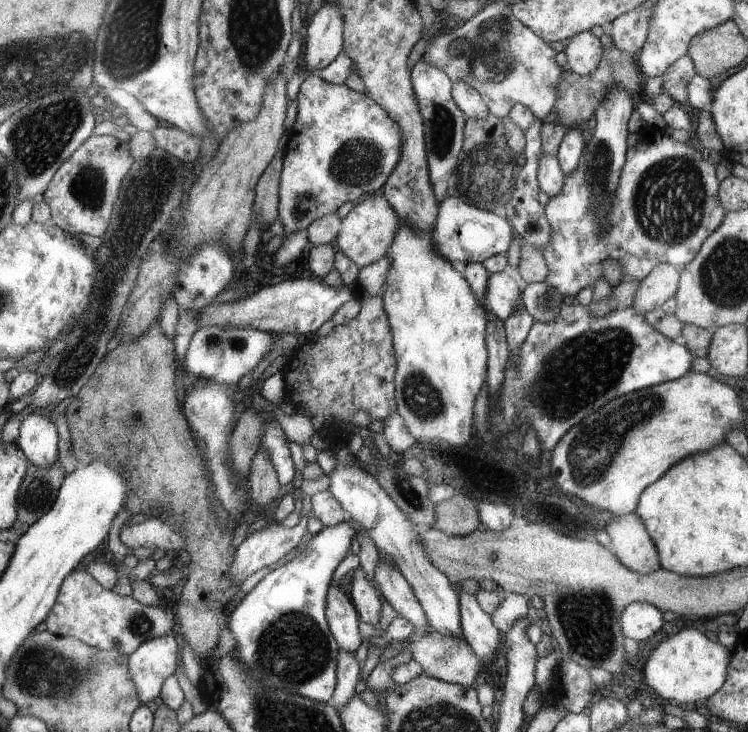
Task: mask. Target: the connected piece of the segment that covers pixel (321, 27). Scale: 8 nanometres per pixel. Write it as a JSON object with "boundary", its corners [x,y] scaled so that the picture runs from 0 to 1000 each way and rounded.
{"boundary":[[[433,5],[409,41],[409,93],[413,101],[430,97],[459,68],[460,16],[452,8]]]}

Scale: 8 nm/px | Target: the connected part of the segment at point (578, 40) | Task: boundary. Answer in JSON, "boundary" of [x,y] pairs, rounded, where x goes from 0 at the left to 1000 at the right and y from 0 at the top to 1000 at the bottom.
{"boundary":[[[789,42],[767,48],[754,68],[758,78],[755,97],[773,102],[793,101],[802,89],[806,66],[803,56]]]}

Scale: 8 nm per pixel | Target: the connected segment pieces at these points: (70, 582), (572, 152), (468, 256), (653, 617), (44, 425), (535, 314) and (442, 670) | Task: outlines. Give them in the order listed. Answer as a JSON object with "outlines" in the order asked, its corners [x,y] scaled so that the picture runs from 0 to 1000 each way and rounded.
{"outlines":[[[[107,776],[87,788],[76,824],[61,847],[63,862],[72,867],[102,872],[128,887],[158,888],[168,896],[176,895],[190,880],[222,869],[233,854],[233,847],[222,842],[219,827],[195,828],[178,816],[142,806],[116,779]]],[[[783,171],[770,172],[770,175],[761,175],[755,190],[751,191],[750,201],[746,205],[746,221],[754,240],[762,240],[773,232],[775,216],[779,216],[782,209],[782,190]]],[[[599,268],[590,279],[584,303],[578,317],[580,342],[602,361],[618,357],[623,361],[655,354],[663,347],[676,347],[687,325],[687,311],[678,299],[668,298],[650,279],[628,273],[626,268]]],[[[848,822],[834,831],[826,844],[832,869],[858,877],[888,855],[888,839],[866,822]]],[[[45,561],[29,574],[21,607],[37,626],[39,633],[52,639],[66,639],[76,633],[79,626],[76,582],[67,577],[61,561]]],[[[729,384],[706,387],[706,392],[697,402],[699,418],[711,432],[713,440],[741,440],[746,426],[751,423],[754,413],[743,413],[743,393]]],[[[580,862],[549,877],[547,884],[553,902],[567,914],[567,922],[594,929],[594,932],[635,939],[634,932],[636,932],[636,923],[642,921],[644,910],[642,910],[642,902],[639,902],[638,893],[632,891],[632,885],[618,872],[591,869],[591,866]]]]}

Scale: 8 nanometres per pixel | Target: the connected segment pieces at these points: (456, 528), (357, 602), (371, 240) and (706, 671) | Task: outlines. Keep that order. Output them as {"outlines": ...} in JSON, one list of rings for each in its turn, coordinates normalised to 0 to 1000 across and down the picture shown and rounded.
{"outlines":[[[[610,675],[600,683],[583,689],[583,713],[579,721],[598,732],[623,732],[643,720],[639,686],[631,686],[620,675]]],[[[483,775],[476,776],[471,792],[471,822],[481,840],[481,848],[500,854],[500,861],[507,862],[504,854],[511,844],[511,820],[507,806],[500,803],[497,792]]],[[[497,265],[481,279],[476,279],[460,301],[457,301],[455,317],[447,329],[449,339],[457,342],[479,366],[504,358],[520,347],[520,339],[531,327],[535,311],[535,295],[525,281],[516,275],[509,265]]],[[[929,858],[909,861],[906,866],[892,869],[869,893],[861,910],[864,934],[874,941],[877,952],[904,956],[916,967],[926,966],[929,959],[948,955],[969,934],[979,899],[979,884],[961,880],[956,873],[949,874]]]]}

